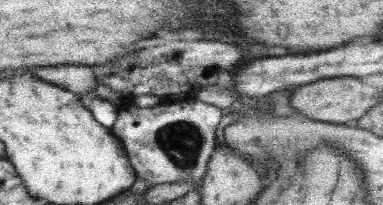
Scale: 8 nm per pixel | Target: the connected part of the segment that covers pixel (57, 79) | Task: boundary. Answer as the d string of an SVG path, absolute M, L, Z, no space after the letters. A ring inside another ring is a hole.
M54 65L54 67L32 67L28 69L44 83L52 83L60 89L81 95L94 91L96 79L88 67L72 67L72 65Z

